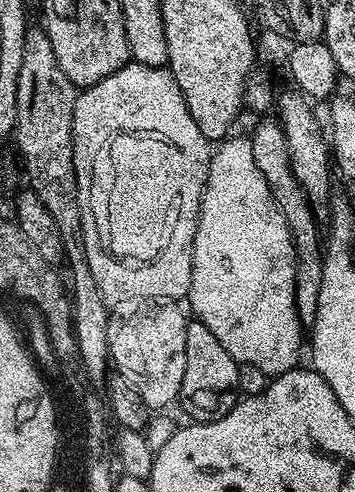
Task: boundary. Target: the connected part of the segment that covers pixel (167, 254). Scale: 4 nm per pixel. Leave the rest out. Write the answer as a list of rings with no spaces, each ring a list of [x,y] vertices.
[[[129,62],[122,70],[110,74],[110,78],[102,78],[102,82],[83,89],[74,102],[72,145],[74,146],[76,189],[82,210],[82,234],[86,242],[86,262],[90,262],[90,274],[94,274],[94,282],[98,282],[98,290],[102,290],[104,300],[117,304],[122,300],[159,298],[179,301],[187,297],[192,281],[192,251],[194,250],[194,234],[198,226],[200,199],[206,186],[214,148],[204,137],[202,130],[198,130],[194,117],[190,114],[190,106],[186,106],[186,98],[182,98],[182,90],[178,90],[178,82],[171,70],[167,67],[155,68]]]

